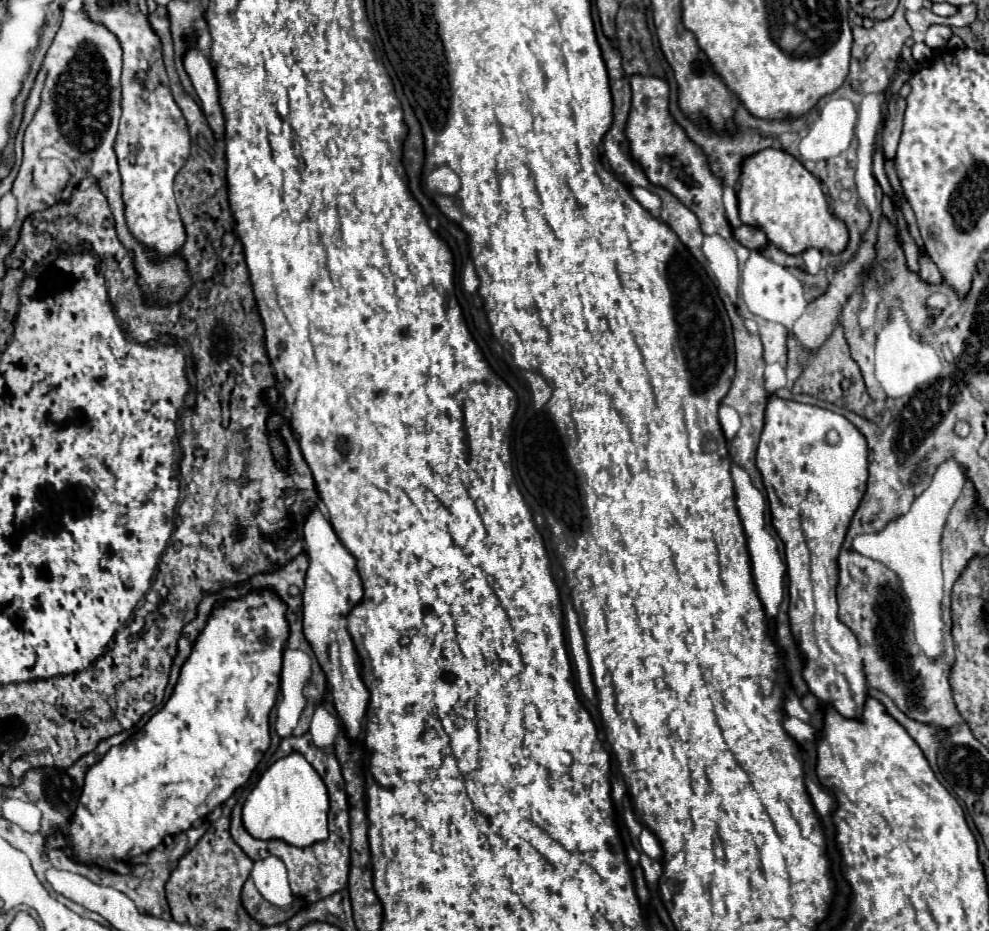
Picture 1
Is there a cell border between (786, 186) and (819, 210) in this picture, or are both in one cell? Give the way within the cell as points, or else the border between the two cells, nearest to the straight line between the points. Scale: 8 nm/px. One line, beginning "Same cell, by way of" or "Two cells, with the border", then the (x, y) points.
Same cell, by way of (792, 188), (803, 199)

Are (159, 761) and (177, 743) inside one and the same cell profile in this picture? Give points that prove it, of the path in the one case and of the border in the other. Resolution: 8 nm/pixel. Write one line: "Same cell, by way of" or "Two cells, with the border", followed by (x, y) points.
Same cell, by way of (163, 748)

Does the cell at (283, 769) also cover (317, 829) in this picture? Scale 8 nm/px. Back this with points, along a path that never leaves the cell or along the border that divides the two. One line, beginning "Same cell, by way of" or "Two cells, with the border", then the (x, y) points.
Same cell, by way of (303, 800)

